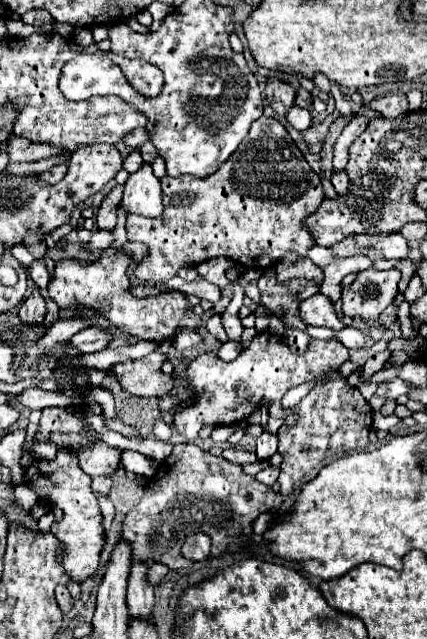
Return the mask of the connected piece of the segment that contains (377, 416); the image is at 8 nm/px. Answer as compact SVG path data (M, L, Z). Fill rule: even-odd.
M379 410L373 411L372 426L377 430L391 431L391 429L400 422L395 414L383 416Z

